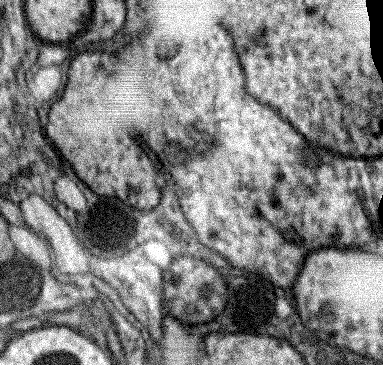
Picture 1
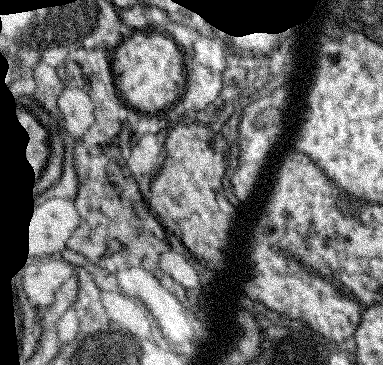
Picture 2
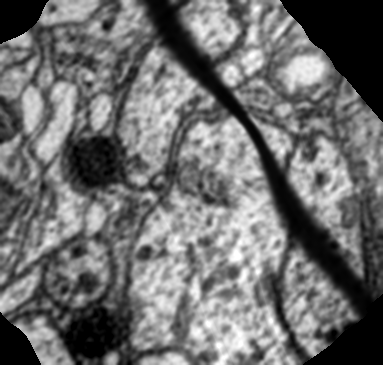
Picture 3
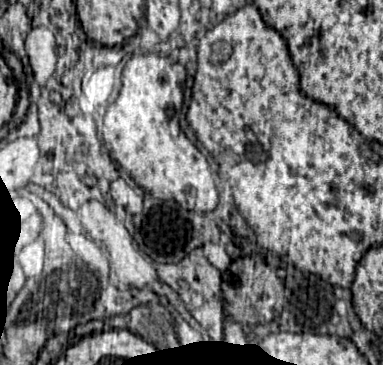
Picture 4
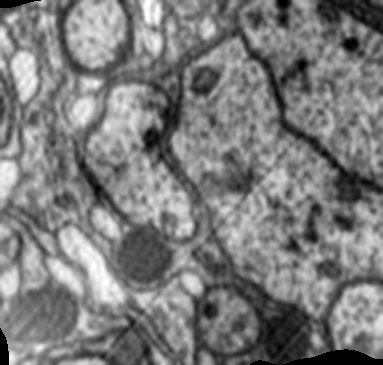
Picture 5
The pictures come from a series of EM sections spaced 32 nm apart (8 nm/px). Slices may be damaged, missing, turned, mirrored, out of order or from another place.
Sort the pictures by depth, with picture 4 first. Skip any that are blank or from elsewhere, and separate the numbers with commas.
4, 5, 1, 3, 2

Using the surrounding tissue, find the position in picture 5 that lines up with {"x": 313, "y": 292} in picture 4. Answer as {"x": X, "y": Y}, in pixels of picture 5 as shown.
{"x": 287, "y": 323}

